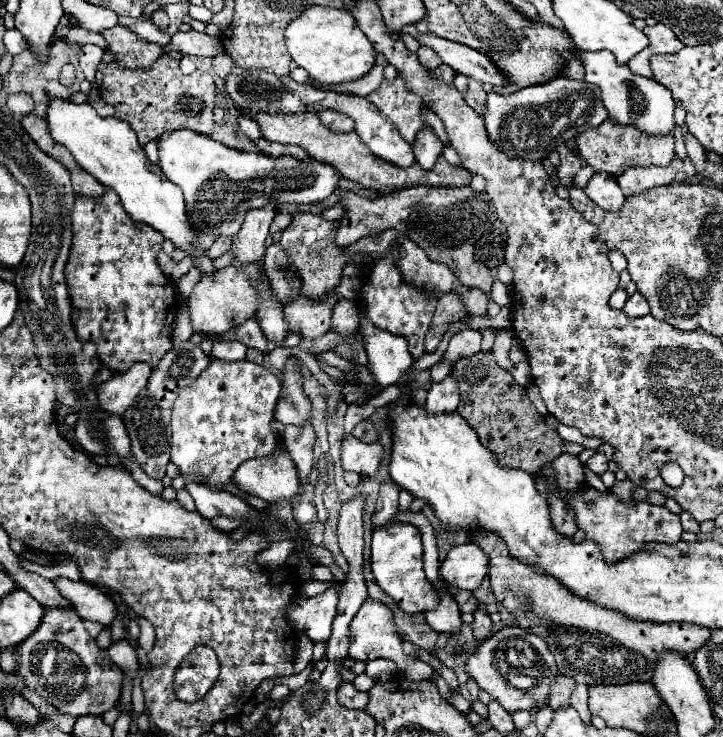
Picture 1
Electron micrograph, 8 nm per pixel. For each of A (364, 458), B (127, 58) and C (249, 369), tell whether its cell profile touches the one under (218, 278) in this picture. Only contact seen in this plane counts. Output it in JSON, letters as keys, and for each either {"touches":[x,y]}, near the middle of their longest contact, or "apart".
{"A":"apart","B":"apart","C":"apart"}

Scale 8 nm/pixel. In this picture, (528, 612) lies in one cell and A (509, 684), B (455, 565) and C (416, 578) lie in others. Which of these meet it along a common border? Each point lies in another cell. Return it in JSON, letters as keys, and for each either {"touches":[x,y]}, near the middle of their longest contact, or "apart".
{"A":{"touches":[536,635]},"B":{"touches":[484,552]},"C":"apart"}

